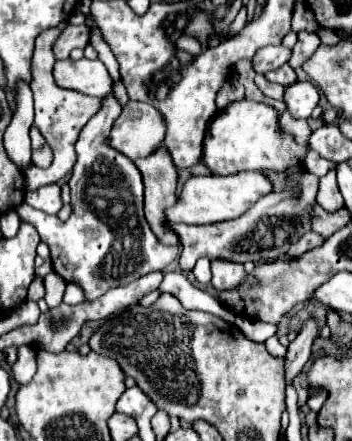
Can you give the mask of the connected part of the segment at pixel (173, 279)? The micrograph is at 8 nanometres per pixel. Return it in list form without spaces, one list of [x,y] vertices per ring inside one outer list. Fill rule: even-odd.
[[[166,272],[164,280],[158,288],[162,294],[170,292],[174,294],[186,308],[192,310],[204,310],[204,312],[212,312],[216,316],[220,316],[222,320],[234,322],[234,314],[228,312],[228,308],[222,308],[222,304],[208,292],[202,292],[198,286],[194,286],[184,274],[180,272]]]

